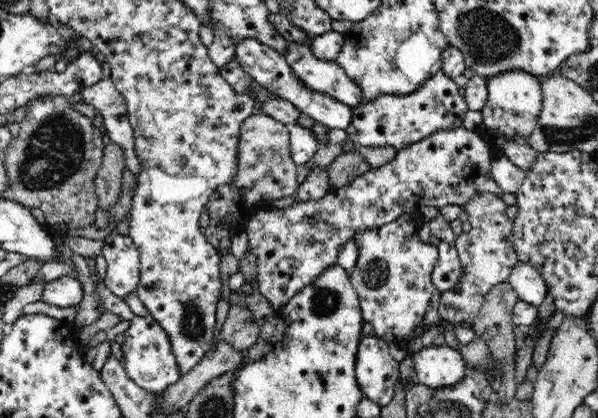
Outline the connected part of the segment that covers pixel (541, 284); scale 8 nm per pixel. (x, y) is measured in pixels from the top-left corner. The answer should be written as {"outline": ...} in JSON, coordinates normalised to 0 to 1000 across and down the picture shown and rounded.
{"outline":[[[870,629],[851,658],[849,677],[870,720],[900,734],[918,696],[906,656],[886,632]]]}

